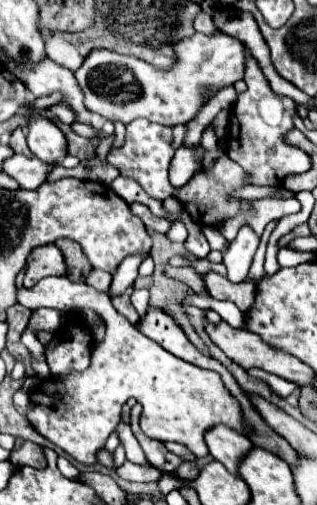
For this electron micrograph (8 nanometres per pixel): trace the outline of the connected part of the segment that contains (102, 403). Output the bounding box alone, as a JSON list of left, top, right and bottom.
[17,275,249,465]

